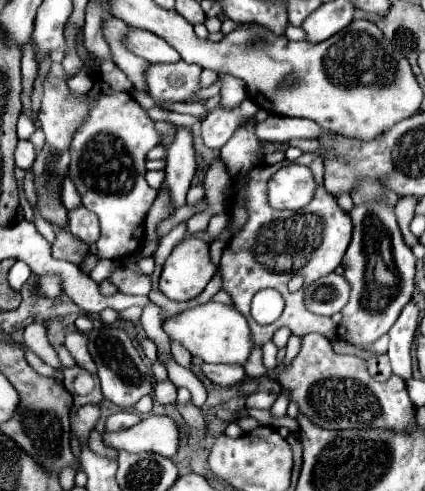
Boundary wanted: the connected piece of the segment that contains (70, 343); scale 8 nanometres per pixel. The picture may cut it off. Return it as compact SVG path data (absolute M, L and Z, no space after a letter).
M73 331L73 333L67 333L65 337L65 347L67 351L71 353L71 357L75 359L75 363L83 369L87 369L89 373L97 373L97 367L87 351L87 337L79 331Z

